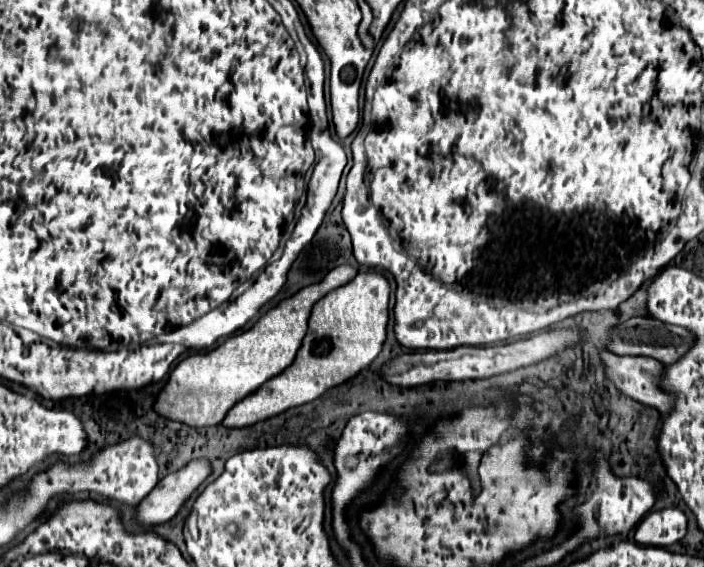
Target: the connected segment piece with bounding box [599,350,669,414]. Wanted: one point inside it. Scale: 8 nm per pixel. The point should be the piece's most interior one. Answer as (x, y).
(635, 376)

